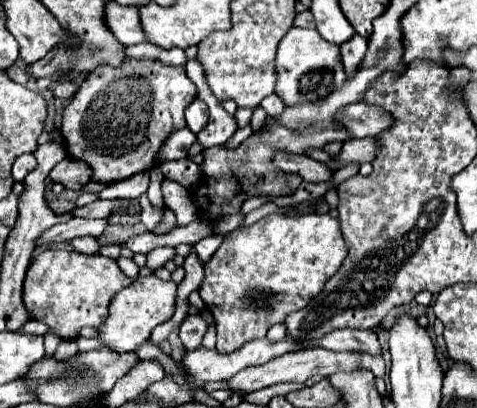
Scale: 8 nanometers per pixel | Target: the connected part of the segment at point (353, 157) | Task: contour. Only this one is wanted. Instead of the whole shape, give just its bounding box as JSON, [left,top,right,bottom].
[334,137,378,163]

